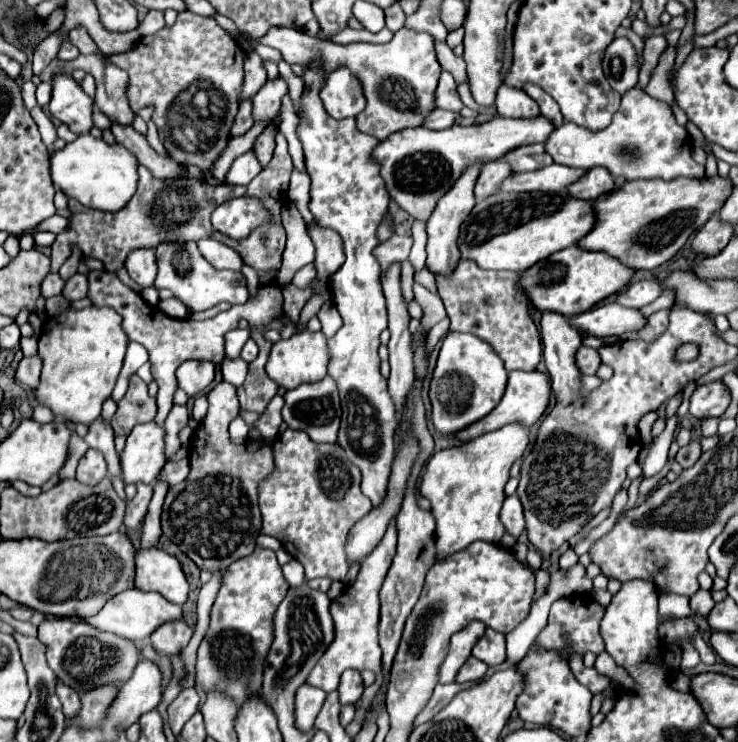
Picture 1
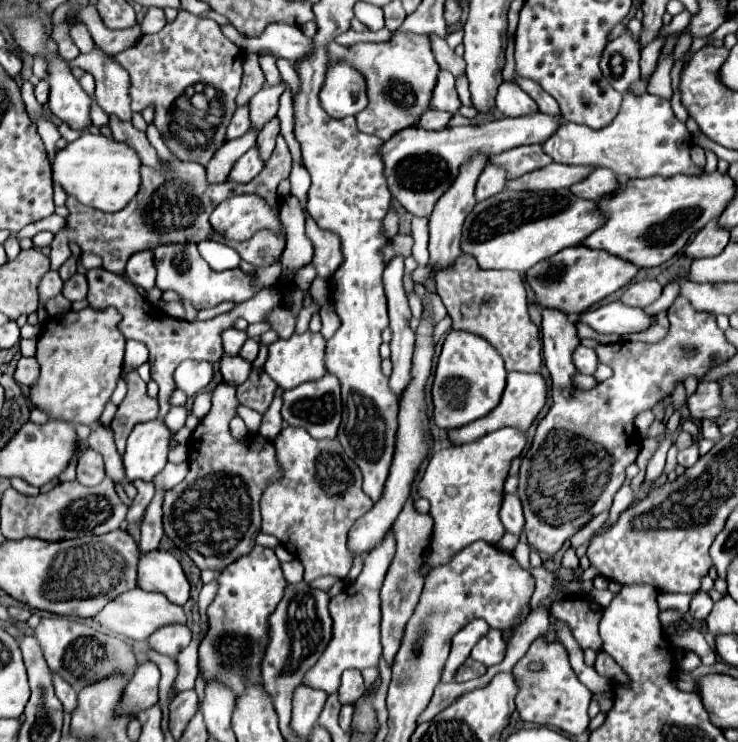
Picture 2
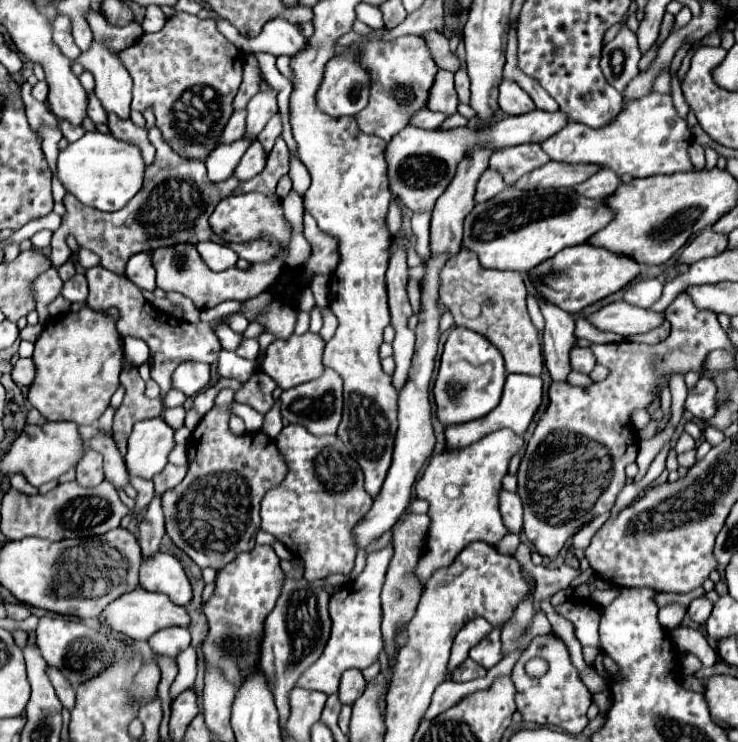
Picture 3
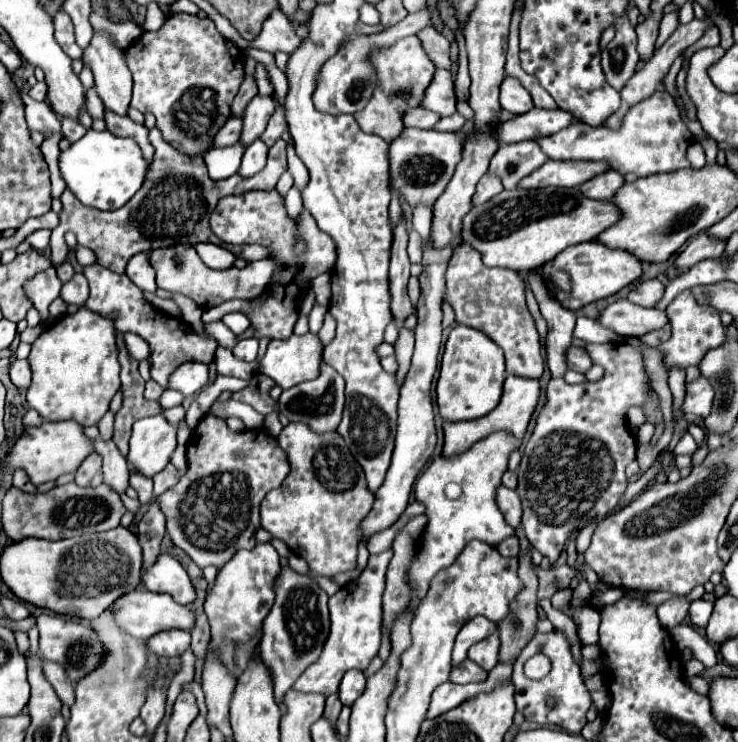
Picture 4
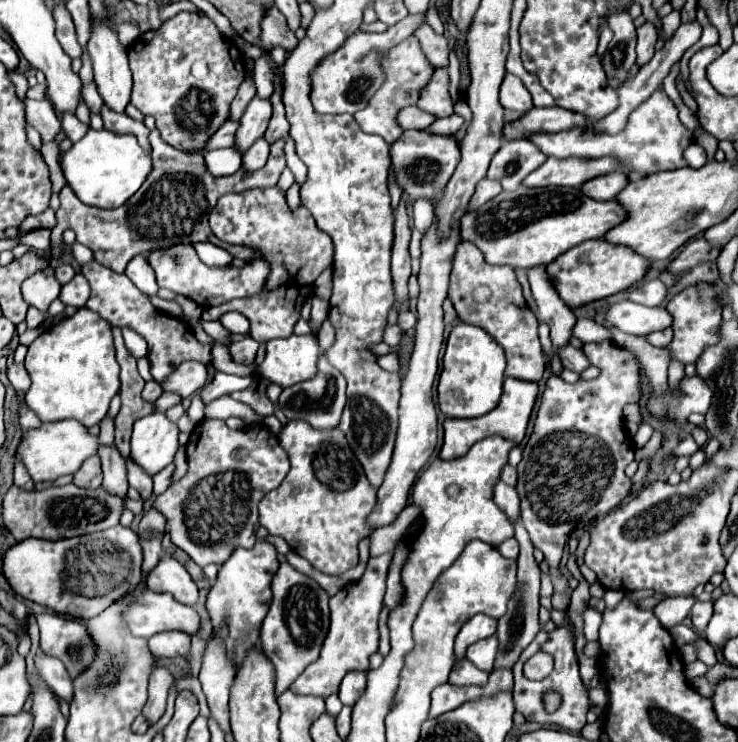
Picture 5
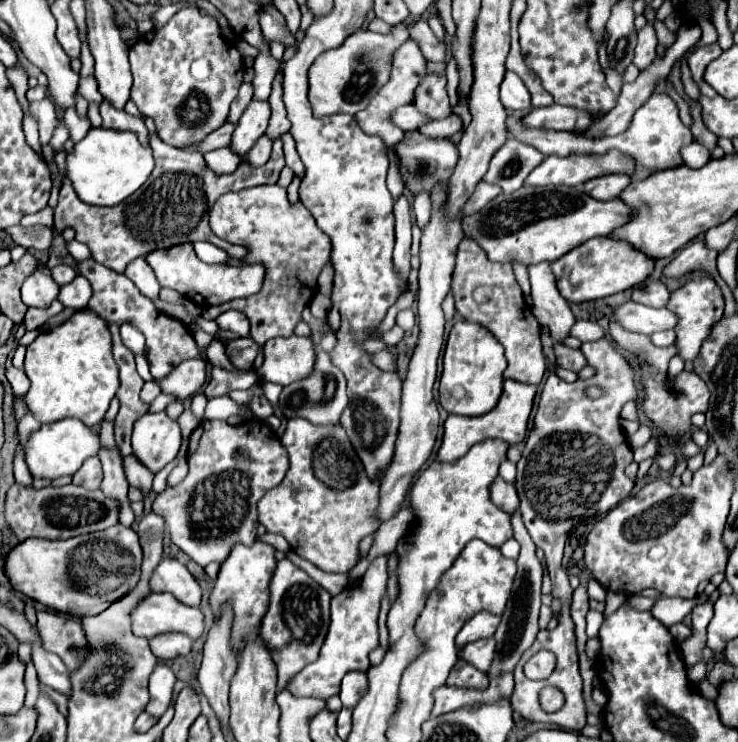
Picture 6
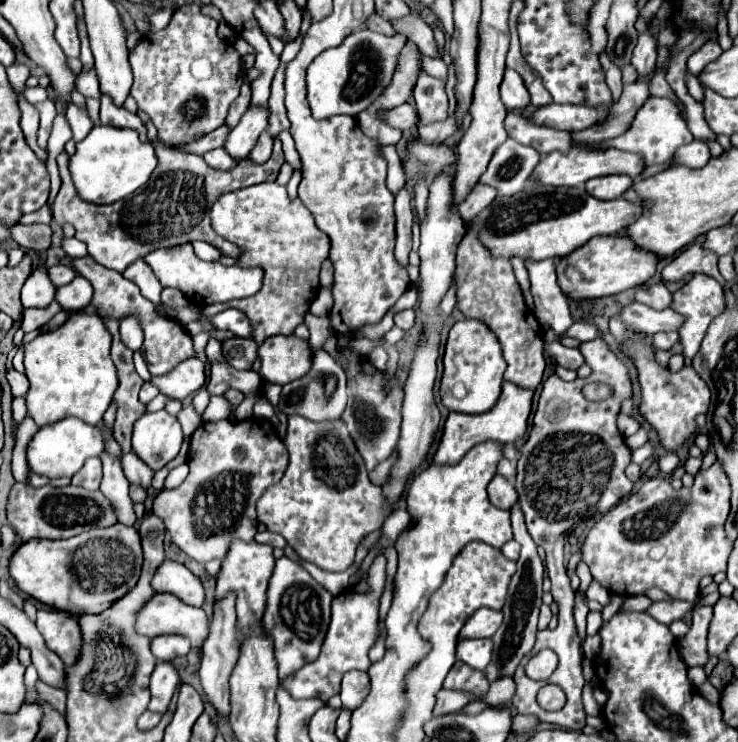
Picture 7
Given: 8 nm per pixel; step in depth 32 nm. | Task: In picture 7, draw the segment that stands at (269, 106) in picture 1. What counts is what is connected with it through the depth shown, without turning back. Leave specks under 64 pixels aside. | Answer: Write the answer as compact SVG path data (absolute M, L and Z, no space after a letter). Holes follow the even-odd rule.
M250 106L238 126L230 132L224 148L230 156L242 160L254 148L258 136L268 128L268 106Z

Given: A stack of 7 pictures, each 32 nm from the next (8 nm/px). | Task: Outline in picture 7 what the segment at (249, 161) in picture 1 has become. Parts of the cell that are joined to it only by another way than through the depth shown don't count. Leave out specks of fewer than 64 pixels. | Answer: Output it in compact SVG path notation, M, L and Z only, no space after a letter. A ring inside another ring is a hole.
M262 132L262 136L258 138L258 142L256 142L256 146L254 146L254 150L250 152L250 160L254 162L254 164L264 164L268 158L270 158L270 154L272 154L272 136L268 134L268 132Z

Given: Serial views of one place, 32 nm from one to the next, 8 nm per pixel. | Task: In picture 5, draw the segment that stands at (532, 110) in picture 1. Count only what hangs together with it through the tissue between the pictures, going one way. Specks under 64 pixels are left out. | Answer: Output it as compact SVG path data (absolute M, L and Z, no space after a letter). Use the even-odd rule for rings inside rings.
M506 74L504 82L500 86L500 104L506 110L516 110L520 114L528 112L534 106L532 104L532 98L528 96L528 90L512 74Z

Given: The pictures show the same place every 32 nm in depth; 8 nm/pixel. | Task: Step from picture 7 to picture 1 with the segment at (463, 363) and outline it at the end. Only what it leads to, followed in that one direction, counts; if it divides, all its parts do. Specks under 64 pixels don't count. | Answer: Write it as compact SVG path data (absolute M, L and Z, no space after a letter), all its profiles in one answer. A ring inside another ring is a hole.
M448 332L440 348L436 368L432 372L428 392L432 402L434 428L440 434L454 436L460 430L484 418L500 402L506 390L506 380L508 372L504 368L504 362L496 356L496 352L492 352L492 348L488 348L488 344L476 340L476 336L468 336L462 332Z

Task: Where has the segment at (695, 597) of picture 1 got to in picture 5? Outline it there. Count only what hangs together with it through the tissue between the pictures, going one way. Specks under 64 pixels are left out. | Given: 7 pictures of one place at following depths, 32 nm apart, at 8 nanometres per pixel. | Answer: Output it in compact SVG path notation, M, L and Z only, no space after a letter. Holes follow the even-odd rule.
M698 600L698 602L692 606L692 610L690 610L692 626L700 632L700 636L704 634L704 628L706 628L710 616L712 616L712 602L700 602L700 600Z

